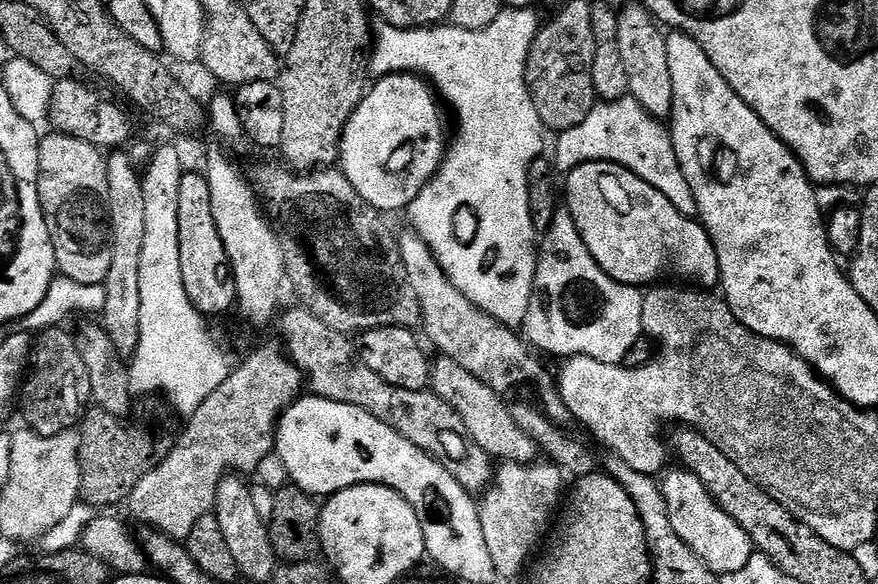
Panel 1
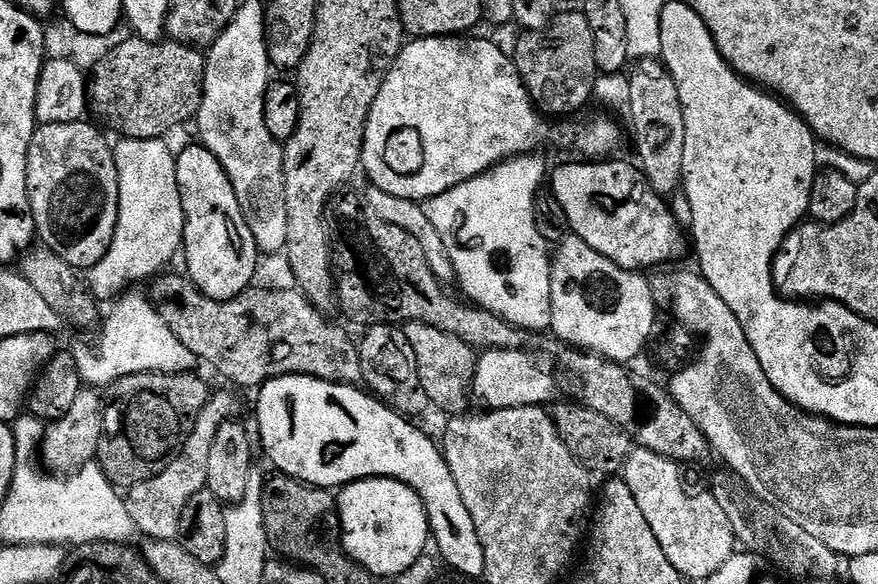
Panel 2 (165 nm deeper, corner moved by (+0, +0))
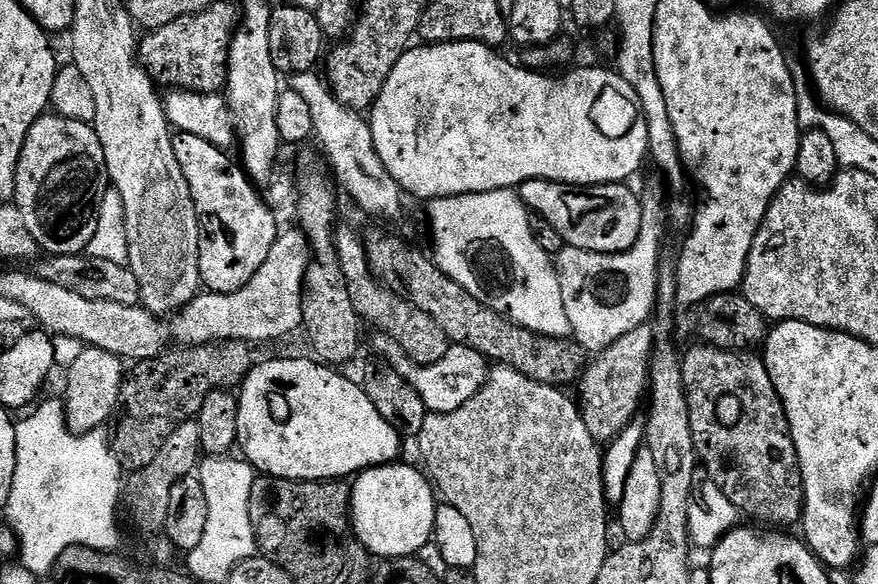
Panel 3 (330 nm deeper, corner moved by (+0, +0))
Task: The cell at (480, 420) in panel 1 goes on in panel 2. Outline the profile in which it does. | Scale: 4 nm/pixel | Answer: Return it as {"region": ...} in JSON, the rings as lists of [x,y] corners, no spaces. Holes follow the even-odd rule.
{"region":[[[405,324],[402,331],[412,348],[418,378],[422,382],[422,390],[426,390],[429,405],[433,409],[452,412],[448,414],[463,413],[464,399],[469,399],[472,375],[476,372],[477,353],[462,342],[462,338],[454,338],[454,334],[446,334],[431,324]]]}

